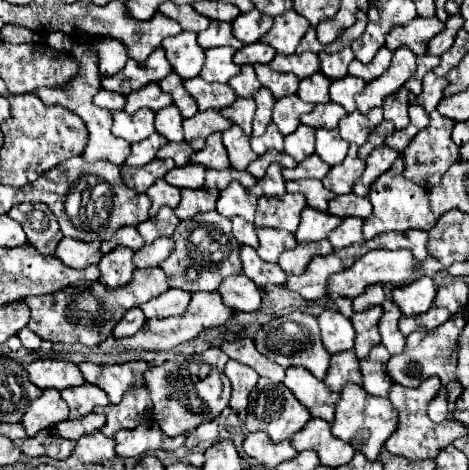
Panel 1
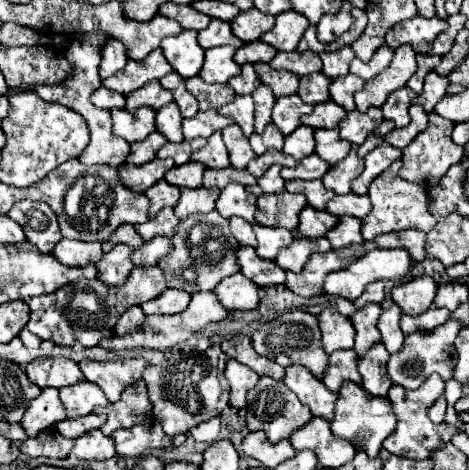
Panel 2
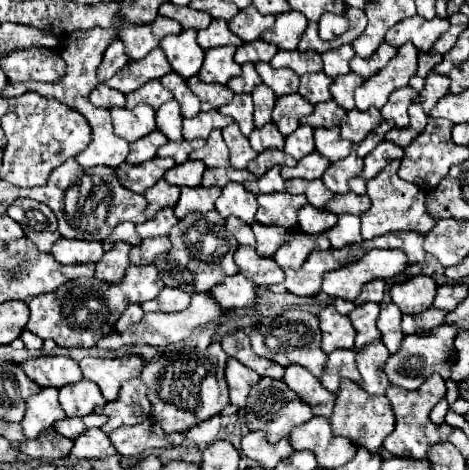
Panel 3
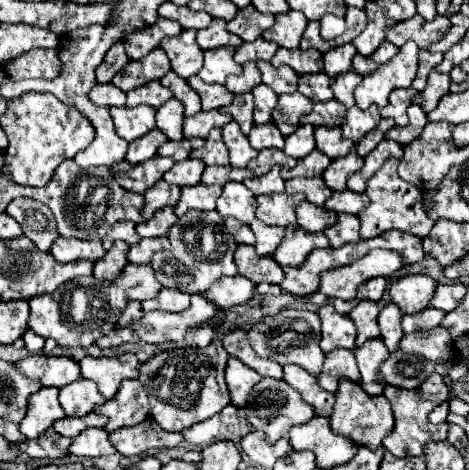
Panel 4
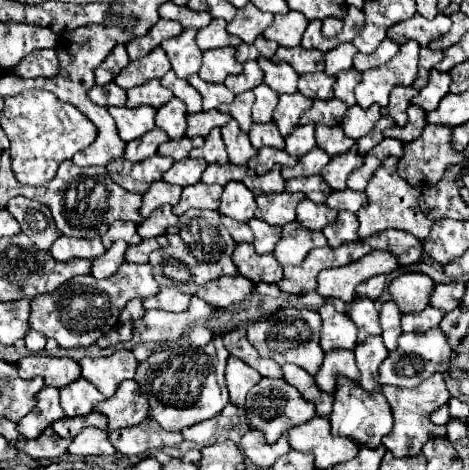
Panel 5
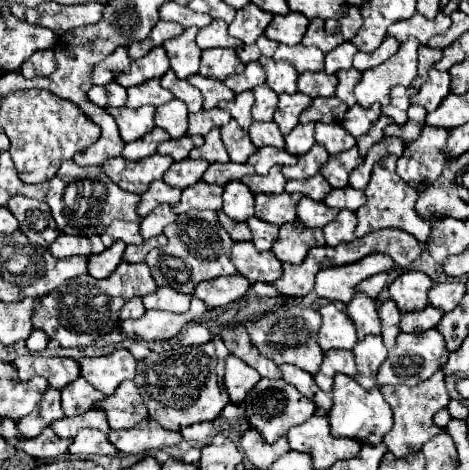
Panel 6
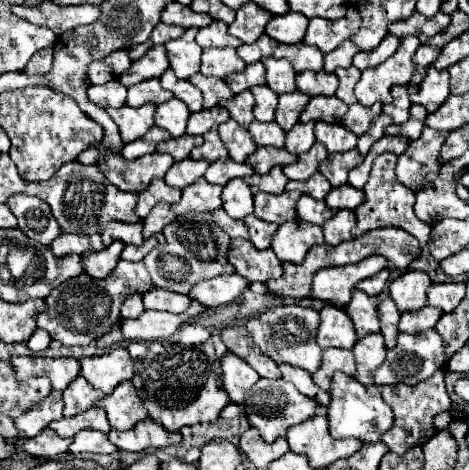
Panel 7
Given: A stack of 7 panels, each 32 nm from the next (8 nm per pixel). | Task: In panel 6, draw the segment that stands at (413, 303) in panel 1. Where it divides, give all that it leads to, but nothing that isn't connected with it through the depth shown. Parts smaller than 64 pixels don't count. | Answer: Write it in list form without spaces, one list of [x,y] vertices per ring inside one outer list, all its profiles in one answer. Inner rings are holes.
[[[404,272],[390,284],[390,296],[400,312],[418,312],[428,306],[428,292],[434,286],[424,272]]]

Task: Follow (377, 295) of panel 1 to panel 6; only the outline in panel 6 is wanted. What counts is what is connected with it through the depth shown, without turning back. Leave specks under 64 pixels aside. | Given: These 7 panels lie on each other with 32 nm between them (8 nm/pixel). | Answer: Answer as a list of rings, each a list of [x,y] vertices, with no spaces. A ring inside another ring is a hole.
[[[384,272],[382,274],[376,274],[376,276],[368,278],[368,280],[364,280],[362,284],[358,284],[356,290],[368,294],[370,298],[378,298],[378,294],[382,292],[382,288],[386,286],[386,278],[388,278],[388,274],[384,274]]]

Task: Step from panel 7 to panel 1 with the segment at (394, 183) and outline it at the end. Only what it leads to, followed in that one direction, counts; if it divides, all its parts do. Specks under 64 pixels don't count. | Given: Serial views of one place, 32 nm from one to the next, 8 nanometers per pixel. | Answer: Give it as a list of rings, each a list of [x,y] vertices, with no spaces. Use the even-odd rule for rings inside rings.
[[[398,156],[396,162],[392,164],[392,168],[388,172],[384,172],[384,176],[380,176],[380,180],[376,180],[376,184],[372,186],[372,192],[368,194],[374,212],[372,216],[364,222],[364,236],[366,240],[374,238],[376,234],[382,232],[390,232],[390,230],[430,230],[432,224],[436,224],[436,216],[432,214],[430,208],[430,196],[426,192],[426,188],[420,188],[418,184],[410,182],[408,178],[404,178],[404,158]]]

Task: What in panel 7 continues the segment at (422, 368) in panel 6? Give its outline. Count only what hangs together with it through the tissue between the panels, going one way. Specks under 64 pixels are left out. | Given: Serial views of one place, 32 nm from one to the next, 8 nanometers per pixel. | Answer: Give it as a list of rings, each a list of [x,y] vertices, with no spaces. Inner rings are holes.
[[[436,330],[428,332],[418,332],[418,334],[398,334],[398,344],[388,350],[388,356],[384,364],[376,370],[374,382],[376,386],[384,384],[418,384],[420,380],[430,378],[436,370],[444,368],[446,364],[446,352],[444,352],[444,342]]]

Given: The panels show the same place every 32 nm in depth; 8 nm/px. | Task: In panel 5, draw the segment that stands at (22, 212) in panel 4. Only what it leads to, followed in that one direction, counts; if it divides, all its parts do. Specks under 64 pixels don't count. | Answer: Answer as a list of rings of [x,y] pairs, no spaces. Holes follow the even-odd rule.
[[[12,198],[6,206],[6,210],[20,222],[22,232],[40,248],[50,250],[52,242],[60,236],[56,222],[52,218],[52,212],[48,206],[40,204],[32,198]]]

